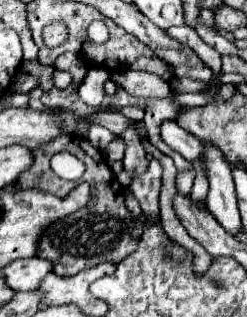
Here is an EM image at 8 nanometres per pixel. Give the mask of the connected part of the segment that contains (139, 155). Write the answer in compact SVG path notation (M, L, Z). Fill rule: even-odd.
M129 126L129 130L125 130L121 134L121 138L125 142L125 158L123 158L125 170L135 170L137 168L137 174L145 172L149 162L145 160L145 148L141 144L141 136L137 134L137 130Z

